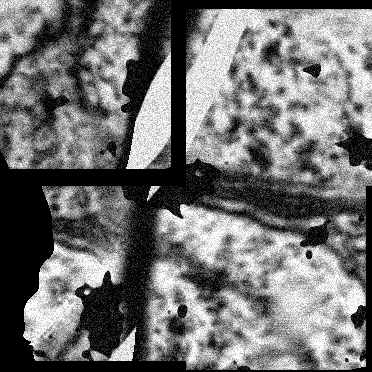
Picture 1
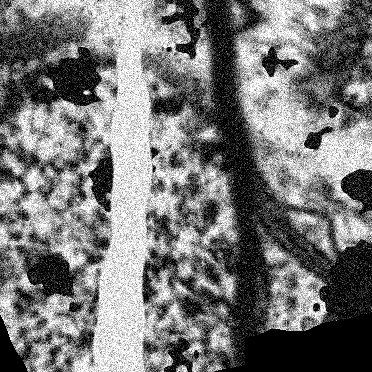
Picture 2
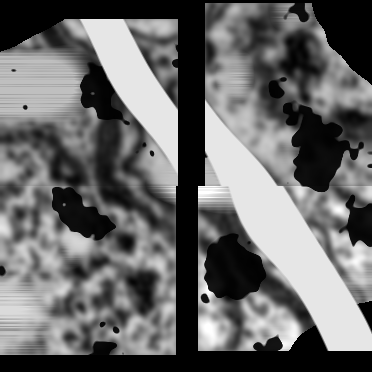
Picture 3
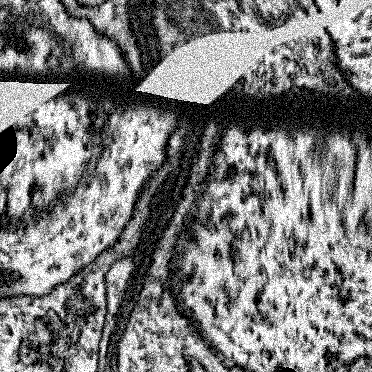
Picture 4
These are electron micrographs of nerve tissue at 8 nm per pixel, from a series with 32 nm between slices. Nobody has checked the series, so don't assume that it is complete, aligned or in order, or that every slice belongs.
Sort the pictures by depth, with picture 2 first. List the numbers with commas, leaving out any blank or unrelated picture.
2, 3, 1, 4

